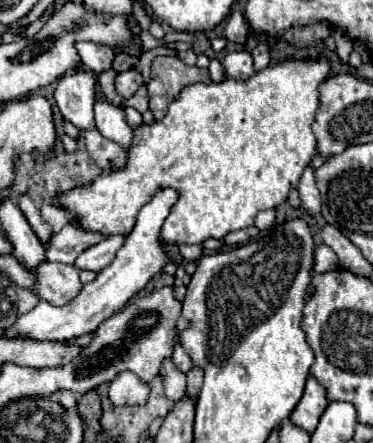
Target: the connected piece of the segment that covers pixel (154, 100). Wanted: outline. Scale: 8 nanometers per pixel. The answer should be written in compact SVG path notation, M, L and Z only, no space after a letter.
M157 56L151 64L151 82L149 82L149 110L155 120L161 120L167 114L167 108L173 100L179 98L181 90L191 84L209 84L209 70L199 66L189 66L177 56Z

